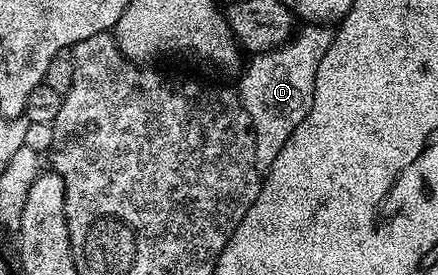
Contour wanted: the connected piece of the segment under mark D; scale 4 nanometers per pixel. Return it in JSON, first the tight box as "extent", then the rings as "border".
{"extent":[238,23,333,167],"border":[[[308,23],[286,44],[265,53],[257,53],[248,66],[243,66],[238,92],[252,120],[256,136],[256,164],[267,167],[278,159],[286,139],[294,135],[294,127],[306,119],[314,103],[314,79],[318,75],[318,63],[330,47],[333,30],[324,23]]]}

